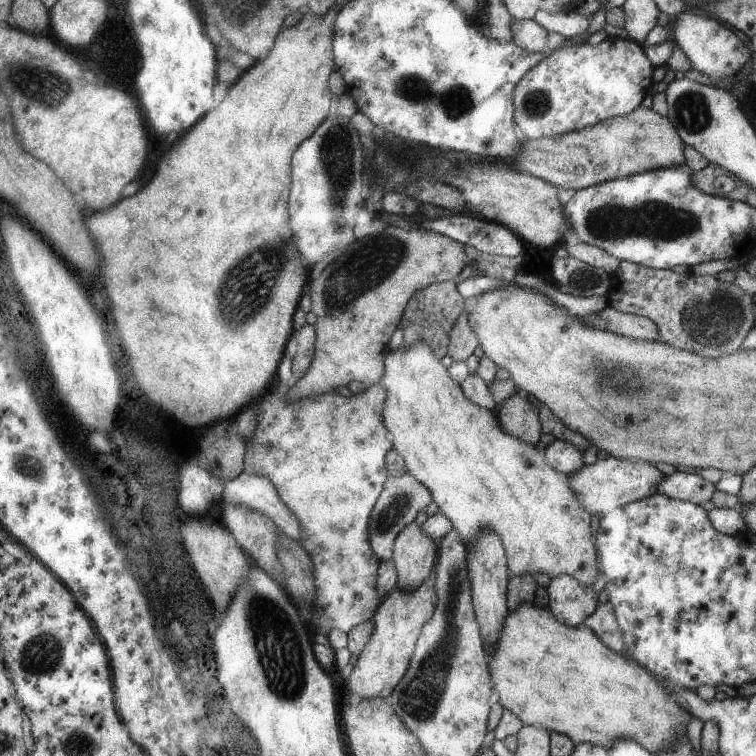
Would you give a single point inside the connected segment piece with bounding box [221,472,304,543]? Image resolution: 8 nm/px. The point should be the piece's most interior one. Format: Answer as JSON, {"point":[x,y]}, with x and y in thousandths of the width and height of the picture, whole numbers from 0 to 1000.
{"point":[340,651]}

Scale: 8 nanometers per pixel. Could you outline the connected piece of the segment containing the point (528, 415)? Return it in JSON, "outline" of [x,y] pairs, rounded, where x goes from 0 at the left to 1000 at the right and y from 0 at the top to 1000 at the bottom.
{"outline":[[[687,517],[675,521],[675,526],[657,538],[665,569],[681,575],[690,585],[710,590],[717,577],[713,541],[701,529],[689,525]]]}

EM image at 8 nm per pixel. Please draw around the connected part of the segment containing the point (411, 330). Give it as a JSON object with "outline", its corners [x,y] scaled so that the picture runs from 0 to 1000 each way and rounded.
{"outline":[[[601,373],[574,374],[565,378],[563,382],[556,384],[544,394],[542,402],[538,403],[537,413],[529,425],[529,431],[534,437],[533,458],[540,463],[550,452],[563,452],[574,468],[579,472],[590,471],[593,455],[595,455],[595,439],[603,429],[603,422],[614,413],[614,394],[603,381]]]}

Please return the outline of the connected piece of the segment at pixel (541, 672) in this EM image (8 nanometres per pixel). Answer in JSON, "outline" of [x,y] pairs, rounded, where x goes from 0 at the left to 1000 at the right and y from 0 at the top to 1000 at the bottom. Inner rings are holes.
{"outline":[[[693,796],[688,799],[683,807],[675,807],[671,815],[671,823],[667,828],[665,837],[661,839],[657,854],[651,854],[646,860],[646,881],[651,881],[651,911],[659,915],[660,929],[665,937],[679,942],[693,959],[704,959],[709,963],[717,963],[728,968],[741,968],[749,971],[761,985],[767,981],[780,981],[783,987],[808,987],[810,981],[817,976],[833,976],[847,983],[860,997],[870,997],[881,989],[889,989],[892,984],[897,984],[899,976],[909,974],[907,960],[910,952],[915,946],[909,939],[905,939],[899,930],[884,918],[881,905],[873,902],[861,888],[854,886],[852,882],[844,881],[836,872],[832,872],[823,862],[811,861],[804,856],[782,832],[770,825],[767,828],[751,828],[750,824],[741,823],[733,812],[729,811],[725,803],[709,802],[705,796]]]}

